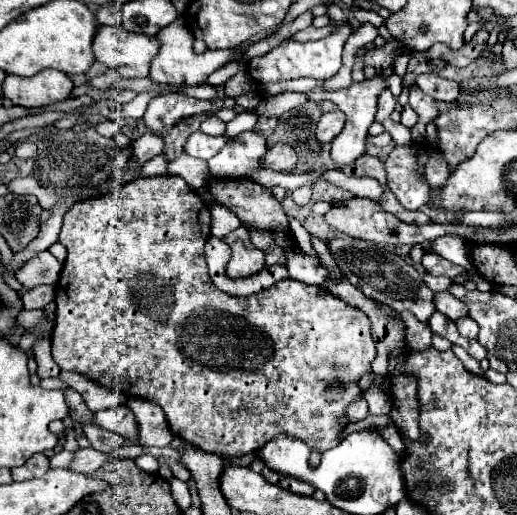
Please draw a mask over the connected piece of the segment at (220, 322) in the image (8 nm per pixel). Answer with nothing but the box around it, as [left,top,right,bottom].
[52,176,376,458]

